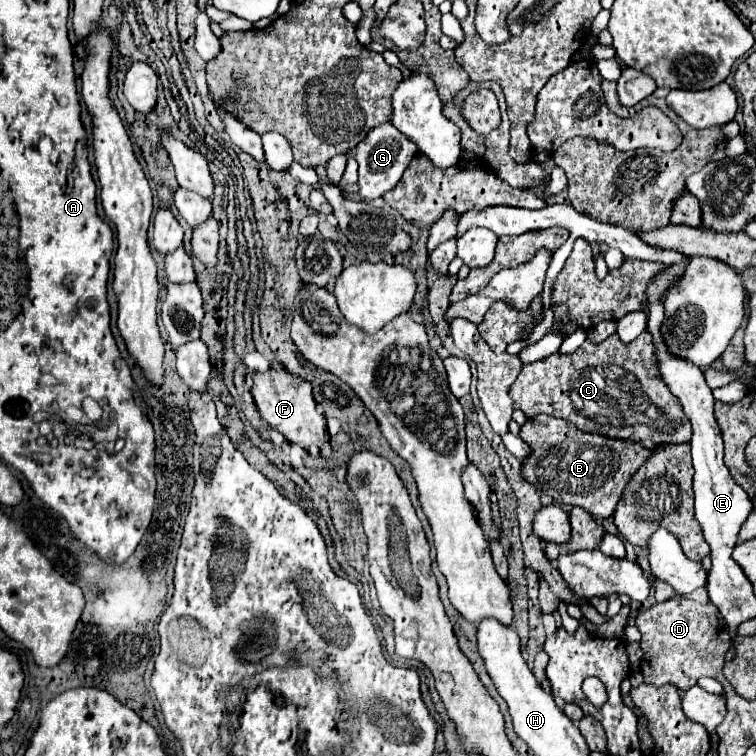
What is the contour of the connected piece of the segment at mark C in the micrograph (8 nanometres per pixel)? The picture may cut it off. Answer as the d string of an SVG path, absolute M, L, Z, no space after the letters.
M648 331L638 335L632 343L620 343L620 337L616 333L604 339L600 345L586 339L570 355L552 353L548 355L548 359L524 365L508 393L512 395L514 409L522 411L528 419L546 413L558 419L566 419L586 433L600 433L614 439L642 441L646 447L656 447L662 443L688 443L692 435L688 417L684 415L678 399L670 393L670 389L664 385L658 373L652 335L648 335Z

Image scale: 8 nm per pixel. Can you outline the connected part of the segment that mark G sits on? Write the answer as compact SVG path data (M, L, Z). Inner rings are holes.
M384 123L384 127L376 127L372 129L364 143L360 143L356 147L356 161L360 163L358 169L358 195L362 199L378 199L382 197L386 191L390 191L402 177L402 173L406 171L408 163L418 155L416 151L416 143L408 143L408 139L404 139L404 135L400 135L400 131L396 131L396 127L392 127L392 123Z

